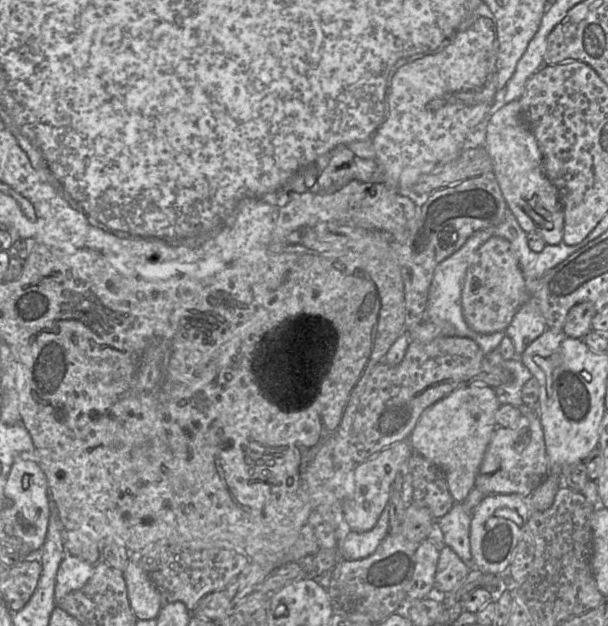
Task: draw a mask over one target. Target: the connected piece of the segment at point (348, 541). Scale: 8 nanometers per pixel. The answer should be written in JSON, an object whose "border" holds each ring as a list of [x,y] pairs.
{"border":[[[386,506],[376,525],[366,532],[341,530],[337,549],[342,560],[363,559],[375,552],[389,531],[389,507]]]}

